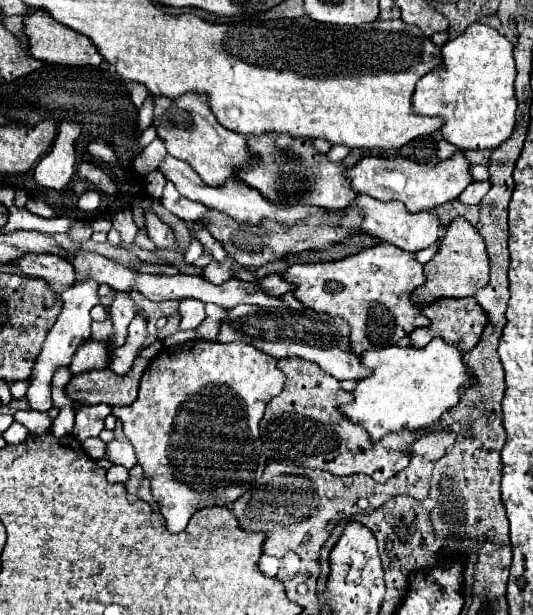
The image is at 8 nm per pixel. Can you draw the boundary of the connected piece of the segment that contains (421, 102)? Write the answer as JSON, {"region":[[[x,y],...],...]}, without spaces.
{"region":[[[474,23],[456,39],[442,47],[444,69],[426,73],[414,91],[414,111],[418,115],[444,117],[442,135],[458,149],[496,149],[514,131],[516,123],[516,67],[512,57],[514,45],[496,29]]]}

